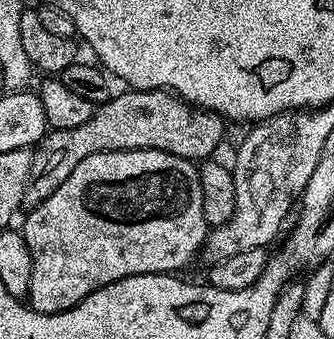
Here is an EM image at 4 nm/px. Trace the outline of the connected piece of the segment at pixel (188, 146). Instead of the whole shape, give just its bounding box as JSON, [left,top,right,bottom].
[24,89,225,207]

